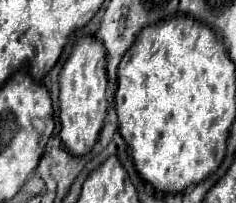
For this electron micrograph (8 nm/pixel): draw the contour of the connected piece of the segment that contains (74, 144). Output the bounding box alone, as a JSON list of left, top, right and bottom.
[59,37,109,157]

